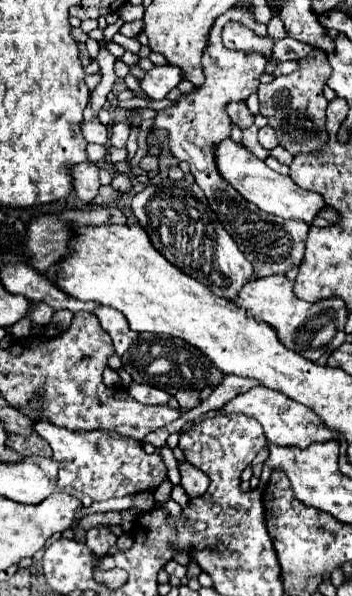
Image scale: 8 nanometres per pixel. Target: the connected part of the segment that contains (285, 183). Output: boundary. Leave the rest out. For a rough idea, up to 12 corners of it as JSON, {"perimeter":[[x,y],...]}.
{"perimeter":[[230,137],[216,169],[246,201],[312,223],[326,205]]}

